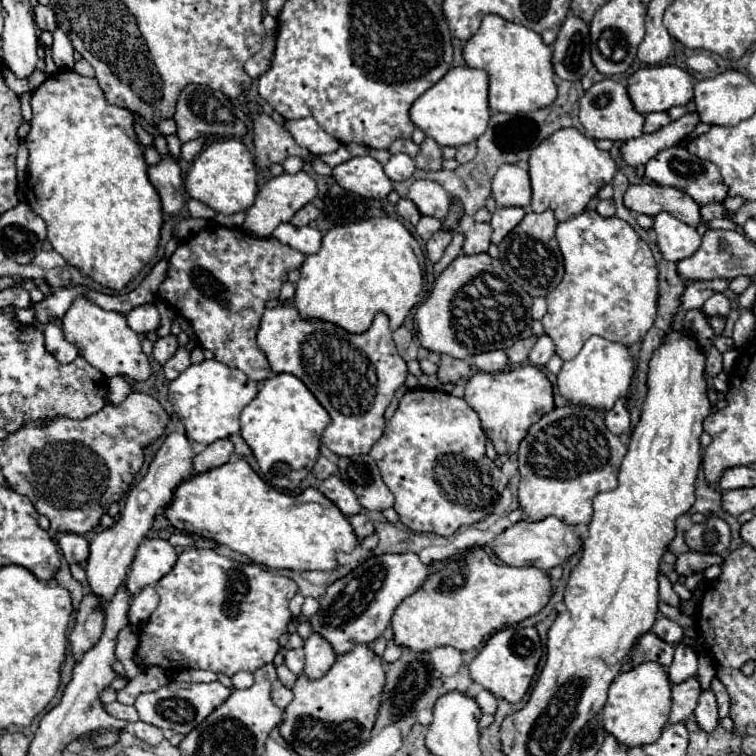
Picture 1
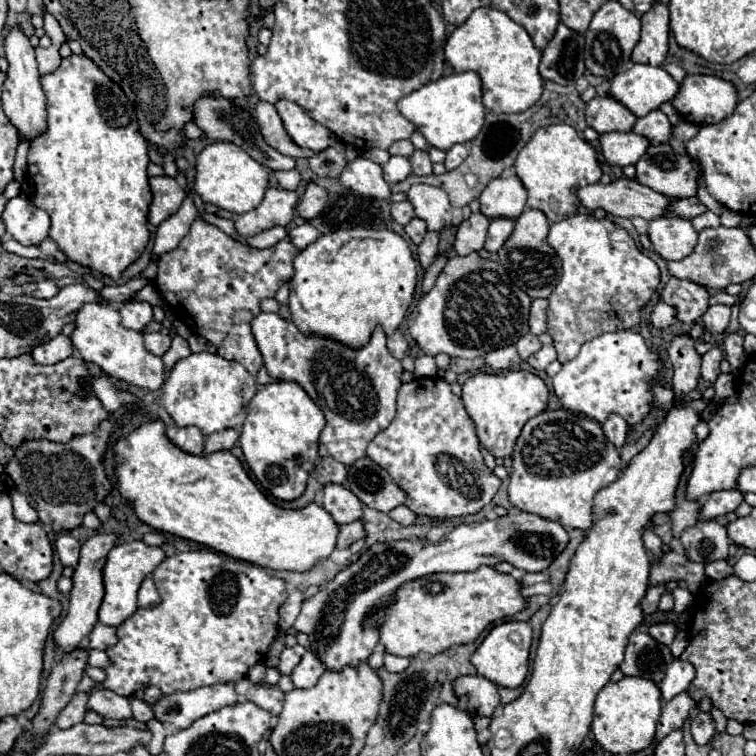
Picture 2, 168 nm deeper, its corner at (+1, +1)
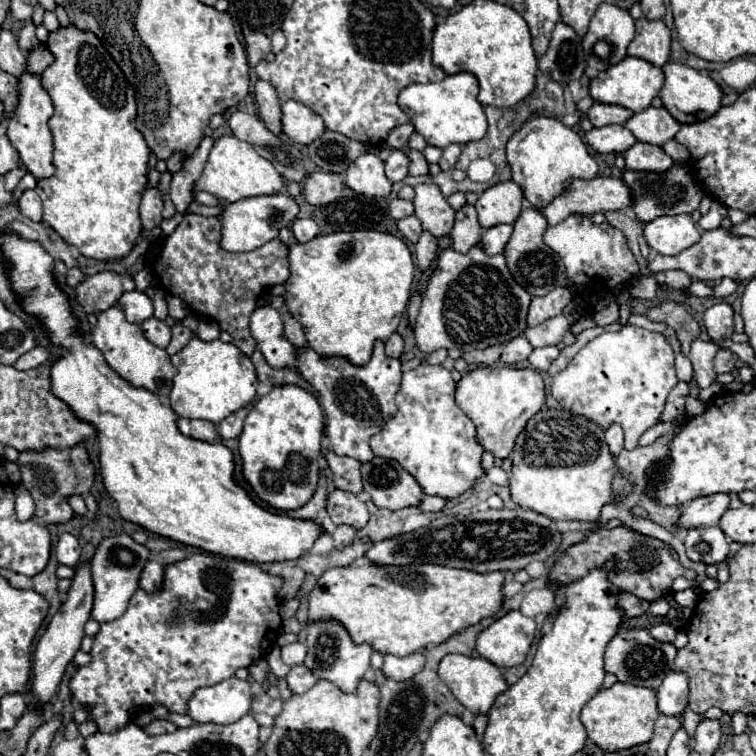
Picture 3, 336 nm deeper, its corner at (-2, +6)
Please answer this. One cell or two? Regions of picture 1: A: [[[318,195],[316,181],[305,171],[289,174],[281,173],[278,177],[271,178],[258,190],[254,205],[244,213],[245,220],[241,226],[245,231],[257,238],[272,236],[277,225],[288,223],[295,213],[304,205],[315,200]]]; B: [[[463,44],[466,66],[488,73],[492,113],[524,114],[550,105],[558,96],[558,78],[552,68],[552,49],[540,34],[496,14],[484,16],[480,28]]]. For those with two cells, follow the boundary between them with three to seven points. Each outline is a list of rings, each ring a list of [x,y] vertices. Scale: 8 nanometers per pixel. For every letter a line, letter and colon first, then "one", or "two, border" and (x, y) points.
A: one
B: one

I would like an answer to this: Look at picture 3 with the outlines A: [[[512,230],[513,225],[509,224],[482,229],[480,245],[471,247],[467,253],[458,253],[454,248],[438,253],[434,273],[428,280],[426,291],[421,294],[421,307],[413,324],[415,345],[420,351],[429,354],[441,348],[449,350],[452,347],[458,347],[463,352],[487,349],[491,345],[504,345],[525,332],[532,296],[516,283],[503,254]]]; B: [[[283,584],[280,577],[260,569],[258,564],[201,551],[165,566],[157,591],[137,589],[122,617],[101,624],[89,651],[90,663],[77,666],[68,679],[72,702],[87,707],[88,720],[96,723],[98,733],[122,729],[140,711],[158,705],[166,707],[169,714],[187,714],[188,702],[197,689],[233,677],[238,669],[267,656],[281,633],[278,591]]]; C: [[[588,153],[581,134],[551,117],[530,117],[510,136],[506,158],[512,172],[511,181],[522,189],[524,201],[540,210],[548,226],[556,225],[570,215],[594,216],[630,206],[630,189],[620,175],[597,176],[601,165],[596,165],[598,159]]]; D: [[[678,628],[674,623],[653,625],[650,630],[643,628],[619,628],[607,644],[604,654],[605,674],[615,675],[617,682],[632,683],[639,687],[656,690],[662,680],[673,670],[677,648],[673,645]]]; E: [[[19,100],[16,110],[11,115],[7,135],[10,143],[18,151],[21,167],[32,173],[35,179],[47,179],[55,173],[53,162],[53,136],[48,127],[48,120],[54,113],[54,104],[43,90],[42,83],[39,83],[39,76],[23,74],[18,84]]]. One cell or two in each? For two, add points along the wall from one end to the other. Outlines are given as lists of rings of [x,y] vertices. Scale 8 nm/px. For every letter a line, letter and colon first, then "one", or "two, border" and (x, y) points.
A: two, border (480, 245), (489, 255), (502, 254)
B: one
C: two, border (596, 176), (587, 179), (572, 179), (560, 193), (538, 208)
D: two, border (649, 630), (659, 641), (671, 643)
E: one

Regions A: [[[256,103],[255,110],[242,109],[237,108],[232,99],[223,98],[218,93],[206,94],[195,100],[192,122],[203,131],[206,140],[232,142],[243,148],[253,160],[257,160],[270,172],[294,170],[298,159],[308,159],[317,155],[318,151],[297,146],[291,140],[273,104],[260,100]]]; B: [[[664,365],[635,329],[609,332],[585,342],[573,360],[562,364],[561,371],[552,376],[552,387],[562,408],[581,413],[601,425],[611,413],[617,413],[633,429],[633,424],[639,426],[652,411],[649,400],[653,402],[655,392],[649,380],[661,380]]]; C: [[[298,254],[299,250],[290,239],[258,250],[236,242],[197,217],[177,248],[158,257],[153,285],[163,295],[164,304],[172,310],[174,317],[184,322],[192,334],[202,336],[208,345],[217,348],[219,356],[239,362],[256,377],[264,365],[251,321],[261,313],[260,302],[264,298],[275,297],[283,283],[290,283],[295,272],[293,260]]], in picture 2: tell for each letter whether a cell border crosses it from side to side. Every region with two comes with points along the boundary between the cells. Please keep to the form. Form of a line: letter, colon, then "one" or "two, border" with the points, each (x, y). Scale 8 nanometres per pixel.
A: two, border (251, 110), (252, 118), (264, 141), (281, 153), (297, 159)
B: one
C: one

